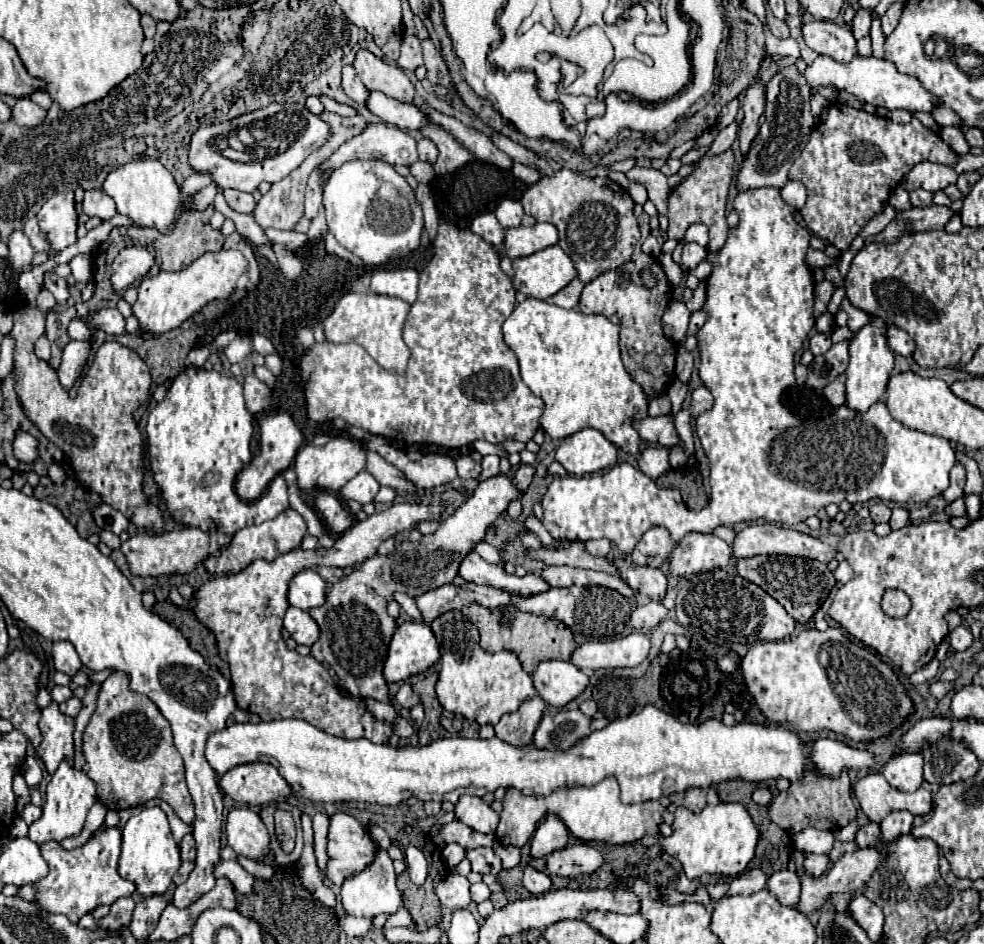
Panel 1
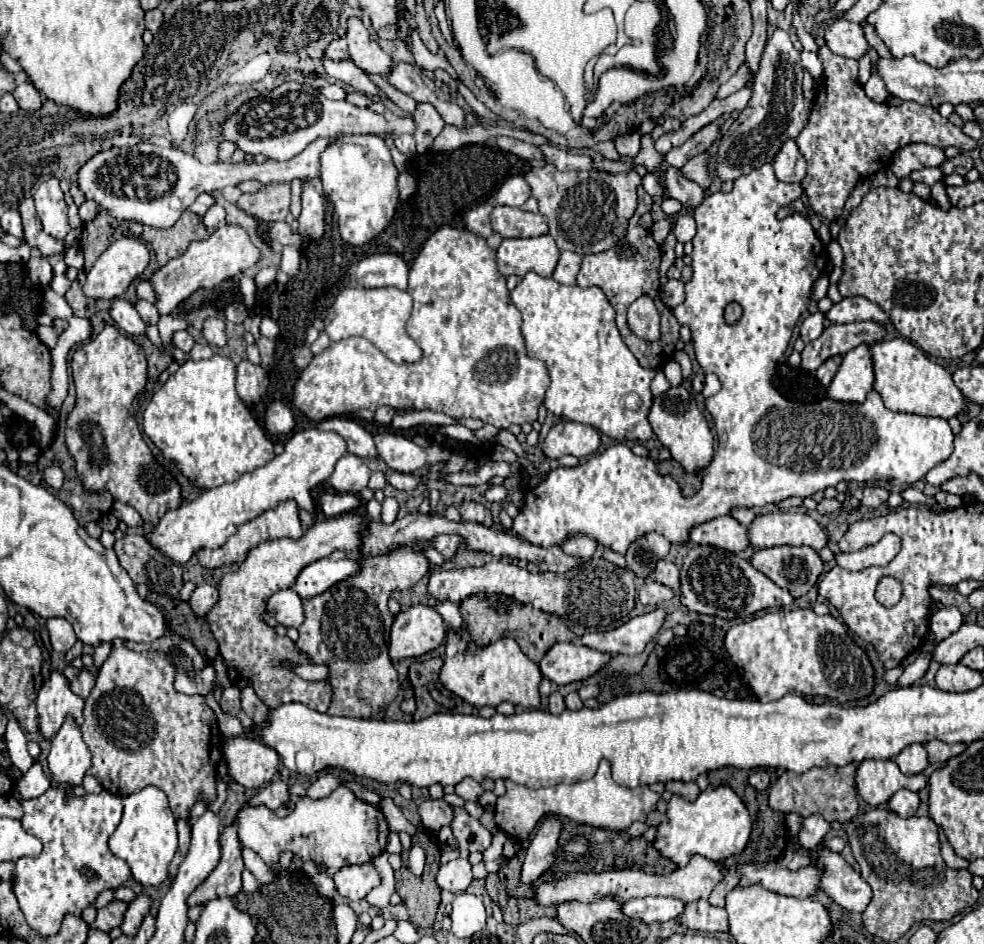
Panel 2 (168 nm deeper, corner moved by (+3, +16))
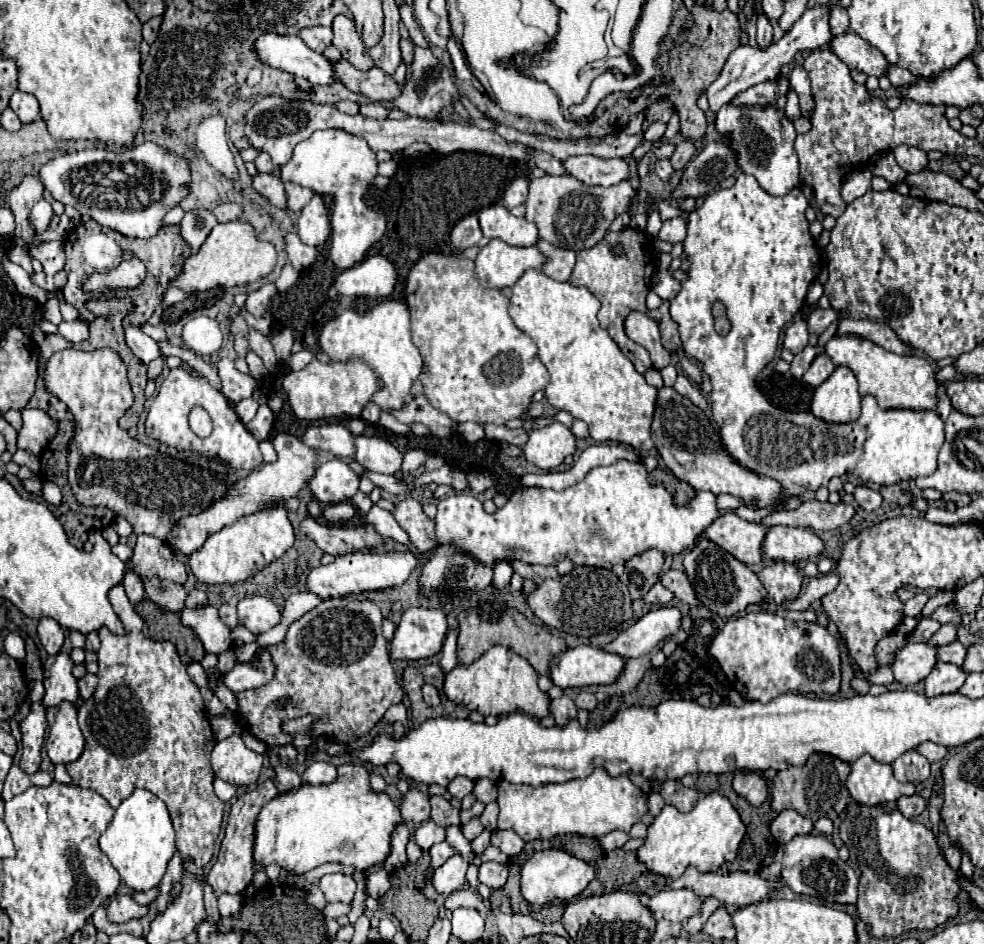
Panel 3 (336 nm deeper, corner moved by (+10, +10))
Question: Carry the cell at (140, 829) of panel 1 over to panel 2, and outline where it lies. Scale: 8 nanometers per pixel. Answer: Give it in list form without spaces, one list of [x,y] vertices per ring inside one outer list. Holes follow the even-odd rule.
[[[147,786],[137,794],[129,794],[123,798],[123,818],[119,828],[113,832],[109,840],[109,850],[123,858],[133,878],[143,886],[159,886],[167,878],[167,868],[177,852],[177,830],[175,830],[175,816],[169,808],[167,796],[163,790],[155,786]]]

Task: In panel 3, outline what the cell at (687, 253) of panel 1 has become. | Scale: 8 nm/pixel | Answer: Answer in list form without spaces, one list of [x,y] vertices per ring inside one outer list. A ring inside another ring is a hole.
[[[682,218],[664,220],[658,238],[660,238],[660,240],[666,240],[666,242],[672,242],[672,244],[682,242],[682,240],[686,238],[686,222],[684,222]]]

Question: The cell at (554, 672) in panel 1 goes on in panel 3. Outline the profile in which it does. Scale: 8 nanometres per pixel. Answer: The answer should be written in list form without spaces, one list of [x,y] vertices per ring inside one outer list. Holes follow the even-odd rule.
[[[576,646],[560,652],[550,662],[550,678],[560,688],[582,688],[592,684],[614,684],[626,660],[594,646]]]

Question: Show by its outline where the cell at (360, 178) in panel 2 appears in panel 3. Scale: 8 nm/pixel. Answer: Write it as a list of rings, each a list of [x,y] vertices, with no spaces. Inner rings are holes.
[[[318,130],[310,138],[302,140],[288,164],[280,166],[280,178],[284,182],[294,182],[306,186],[322,196],[332,196],[334,207],[331,214],[330,258],[340,268],[352,268],[362,262],[368,248],[376,244],[386,232],[386,218],[380,214],[368,216],[366,192],[378,174],[376,154],[368,150],[368,144],[354,134],[344,134],[344,130]]]

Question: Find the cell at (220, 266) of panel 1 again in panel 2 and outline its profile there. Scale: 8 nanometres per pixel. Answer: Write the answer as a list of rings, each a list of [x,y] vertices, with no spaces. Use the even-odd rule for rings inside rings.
[[[221,226],[207,240],[191,242],[185,254],[171,258],[167,264],[159,266],[151,276],[151,286],[155,290],[155,308],[159,314],[171,314],[185,298],[189,298],[199,288],[215,288],[223,280],[237,276],[239,272],[251,268],[259,260],[259,250],[251,244],[249,236],[241,226]]]

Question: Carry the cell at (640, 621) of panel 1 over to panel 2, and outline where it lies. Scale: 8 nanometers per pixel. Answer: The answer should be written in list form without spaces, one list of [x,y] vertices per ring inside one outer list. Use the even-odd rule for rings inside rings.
[[[647,582],[641,590],[639,590],[639,600],[643,606],[661,606],[663,602],[671,600],[673,592],[671,588],[659,584],[659,582]]]

